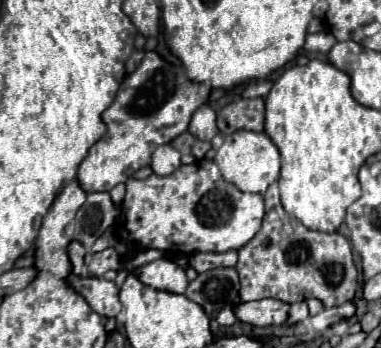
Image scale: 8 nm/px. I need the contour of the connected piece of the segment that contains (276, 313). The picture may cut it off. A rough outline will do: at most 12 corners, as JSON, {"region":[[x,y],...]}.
{"region":[[265,298],[233,306],[251,326],[285,324],[289,304]]}

